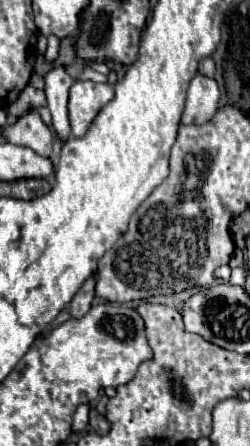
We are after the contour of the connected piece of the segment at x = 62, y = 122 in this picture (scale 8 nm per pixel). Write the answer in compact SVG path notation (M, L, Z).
M55 66L43 76L43 80L45 80L47 106L53 116L53 128L57 130L59 138L67 140L71 136L69 118L67 118L67 94L75 80L67 74L65 66Z

